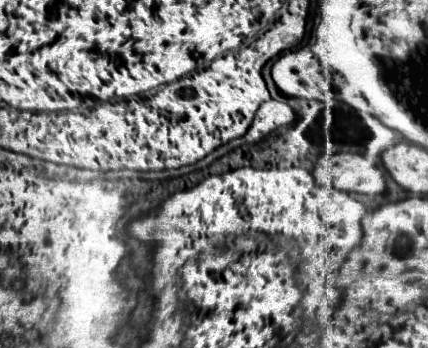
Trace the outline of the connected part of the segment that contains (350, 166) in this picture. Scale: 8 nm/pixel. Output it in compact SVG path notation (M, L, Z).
M342 153L334 157L336 161L340 159L340 169L334 169L338 173L332 175L336 177L336 189L366 195L380 195L386 191L386 175L382 173L380 163L372 163L366 157L354 153Z

